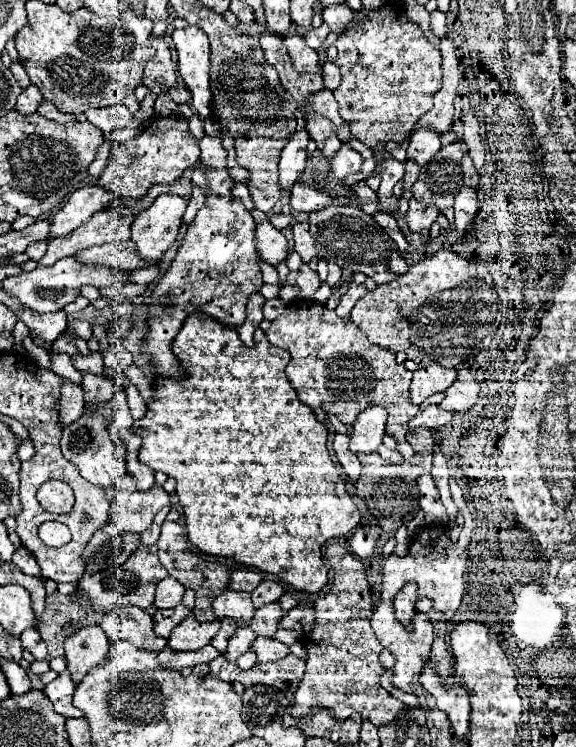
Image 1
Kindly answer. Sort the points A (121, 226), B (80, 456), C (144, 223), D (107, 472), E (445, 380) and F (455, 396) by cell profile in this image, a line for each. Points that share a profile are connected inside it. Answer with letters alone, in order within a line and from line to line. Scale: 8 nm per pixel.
A
B D
C
E
F

